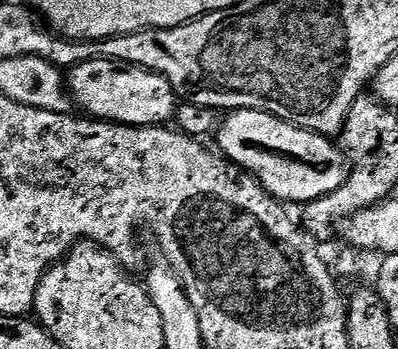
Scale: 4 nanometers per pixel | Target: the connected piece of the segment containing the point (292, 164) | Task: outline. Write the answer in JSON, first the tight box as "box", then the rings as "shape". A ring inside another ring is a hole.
{"box":[216,110,346,204],"shape":[[[232,110],[221,119],[216,139],[223,155],[235,166],[249,172],[263,188],[283,204],[309,204],[336,192],[346,182],[346,155],[325,134],[305,130],[263,110]]]}

